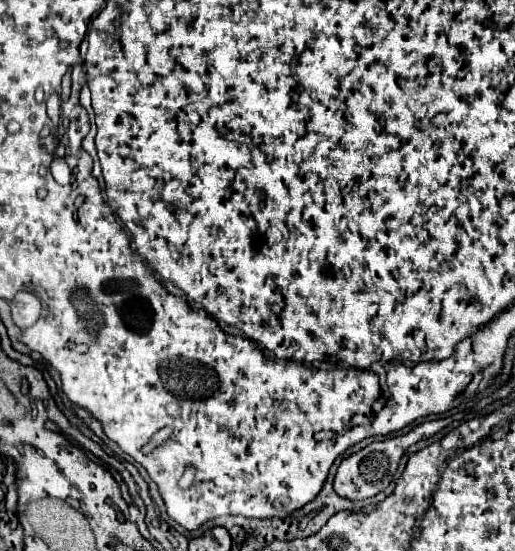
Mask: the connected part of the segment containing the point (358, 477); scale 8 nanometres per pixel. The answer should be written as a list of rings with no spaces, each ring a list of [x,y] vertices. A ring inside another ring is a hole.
[[[426,421],[422,425],[418,425],[416,429],[412,429],[406,435],[398,435],[386,441],[378,441],[378,443],[370,443],[368,447],[364,447],[362,451],[354,453],[352,457],[346,457],[334,477],[334,491],[344,497],[344,499],[352,499],[352,501],[362,501],[362,499],[370,499],[376,497],[378,493],[382,493],[394,479],[394,473],[398,469],[398,463],[402,459],[402,455],[408,451],[410,445],[418,443],[424,437],[434,435],[434,423]]]

